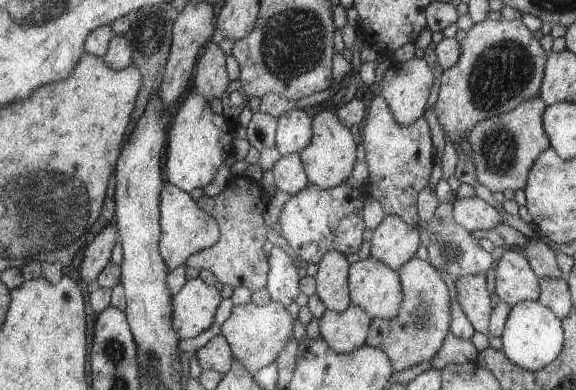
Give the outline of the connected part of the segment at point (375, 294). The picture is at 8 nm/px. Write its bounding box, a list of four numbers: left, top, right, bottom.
[349,256,405,320]

